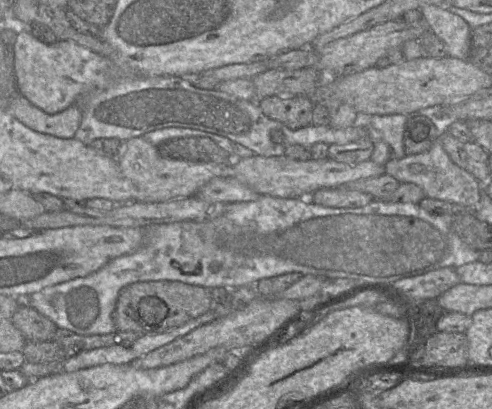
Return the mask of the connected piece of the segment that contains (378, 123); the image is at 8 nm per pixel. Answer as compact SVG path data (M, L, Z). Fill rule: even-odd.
M400 114L373 115L367 126L367 132L373 145L377 141L385 142L390 149L390 158L401 159L406 156L403 145L403 132L407 117Z

